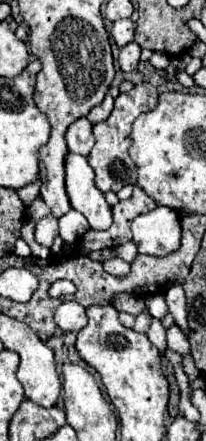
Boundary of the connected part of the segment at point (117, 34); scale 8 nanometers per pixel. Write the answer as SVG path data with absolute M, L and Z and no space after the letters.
M116 20L114 22L114 28L112 28L112 38L116 42L118 48L126 46L128 42L134 40L134 28L136 24L132 20Z

